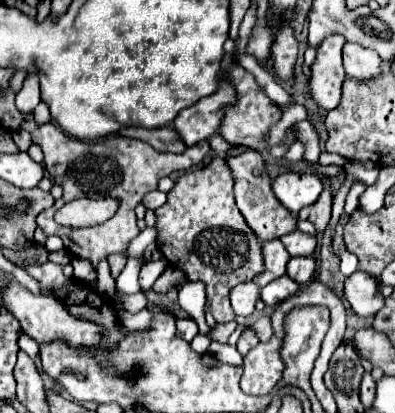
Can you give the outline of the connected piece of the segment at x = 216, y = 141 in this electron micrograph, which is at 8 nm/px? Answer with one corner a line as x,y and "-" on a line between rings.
215,134
207,139
209,142
210,148
214,151
217,155
226,155
226,152
234,147
239,147
237,144
231,144
225,141
221,135

